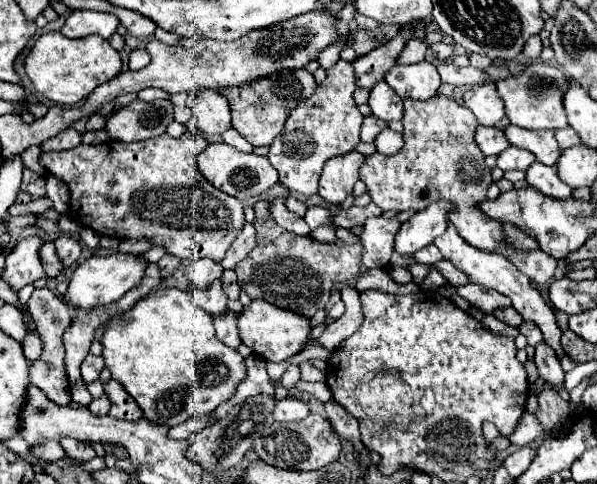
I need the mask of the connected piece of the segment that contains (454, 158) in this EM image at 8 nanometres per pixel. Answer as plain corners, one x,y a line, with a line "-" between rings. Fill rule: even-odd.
435,95
427,101
405,99
405,113
403,113
403,137
405,145
399,153
384,156
375,152
365,157
359,175
361,181
367,185
371,201
379,205
383,211
395,209
415,209
421,211
429,203
445,199
453,203
453,211
449,213
449,221
457,227
459,235
469,241
469,245
485,251
497,251
521,271
525,273
535,285
547,283
557,267
557,259
547,255
545,251
523,251
523,249
509,249
505,245
505,233
499,221
487,217
481,209
477,209
479,201
487,199
487,189
493,183
491,169
485,165
485,155
477,149
473,141
473,133
477,129
477,119
473,117
471,109
457,103
453,97

